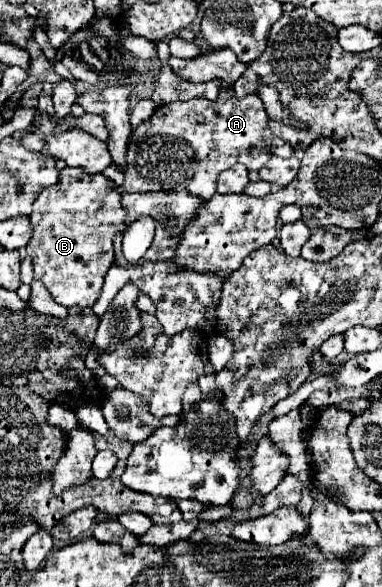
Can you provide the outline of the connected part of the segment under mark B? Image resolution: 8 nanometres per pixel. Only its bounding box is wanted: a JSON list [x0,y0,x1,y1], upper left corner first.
[26,167,126,307]

